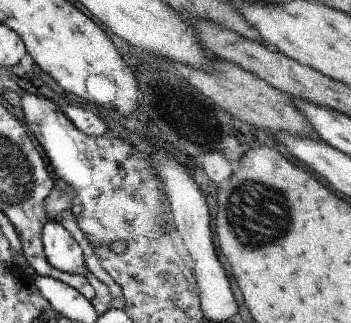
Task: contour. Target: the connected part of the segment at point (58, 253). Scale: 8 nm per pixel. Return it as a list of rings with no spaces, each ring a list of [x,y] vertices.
[[[58,220],[44,224],[41,230],[41,241],[45,259],[50,266],[69,275],[85,276],[88,272],[80,246]]]

